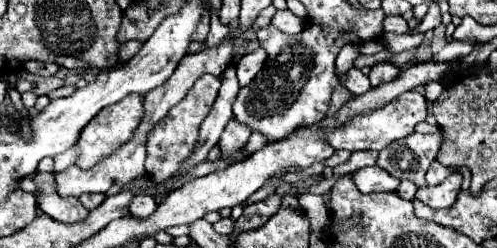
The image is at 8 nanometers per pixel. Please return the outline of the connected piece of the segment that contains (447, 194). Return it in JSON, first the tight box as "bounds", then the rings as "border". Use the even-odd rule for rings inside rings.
{"bounds":[415,173,463,209],"border":[[[453,173],[441,185],[421,187],[415,197],[419,201],[427,203],[433,209],[445,209],[445,207],[451,207],[455,203],[455,197],[461,191],[461,183],[463,183],[463,175],[461,173]]]}

